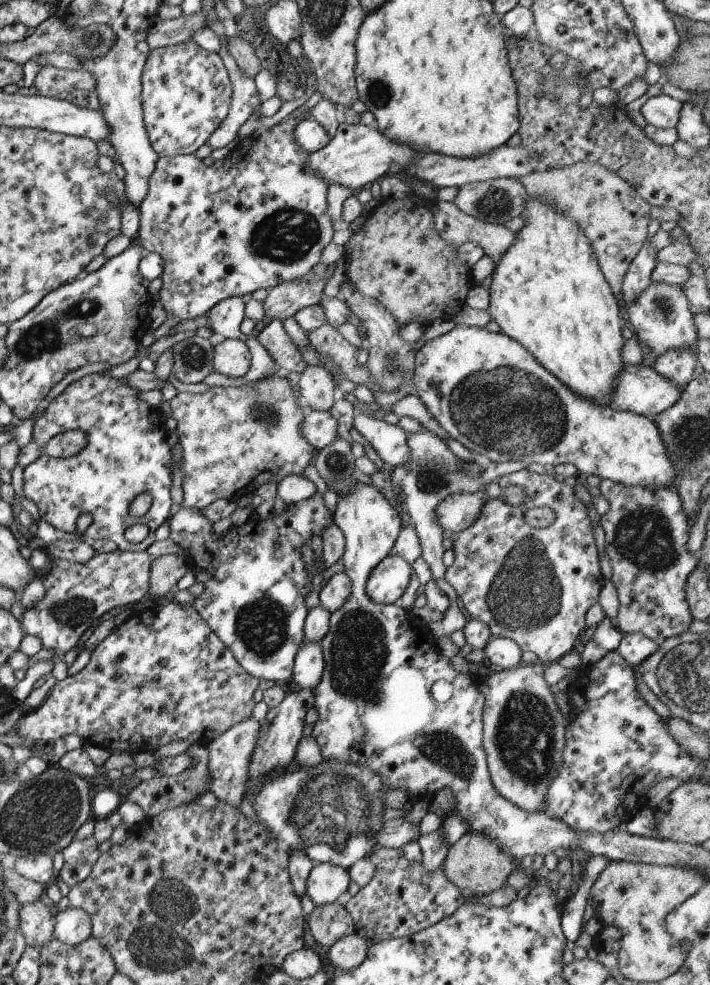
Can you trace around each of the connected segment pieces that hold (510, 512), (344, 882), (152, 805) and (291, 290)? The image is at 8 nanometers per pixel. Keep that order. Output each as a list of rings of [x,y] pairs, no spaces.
[[[527,469],[518,470],[514,473],[508,474],[503,478],[503,482],[507,482],[507,486],[523,486],[523,506],[536,507],[536,506],[545,506],[545,508],[550,508],[553,512],[553,522],[549,526],[544,528],[536,529],[535,527],[528,526],[527,523],[523,521],[523,513],[519,512],[518,509],[513,508],[512,506],[507,506],[503,504],[499,497],[494,499],[488,499],[483,502],[481,510],[479,510],[479,516],[471,522],[471,526],[467,526],[465,530],[461,530],[456,533],[452,533],[450,536],[451,540],[451,558],[453,562],[451,566],[445,569],[445,574],[443,574],[443,579],[453,590],[455,591],[456,596],[459,596],[459,600],[463,603],[463,608],[467,610],[470,618],[482,622],[489,629],[491,637],[507,637],[517,643],[522,652],[529,651],[533,652],[535,656],[543,664],[549,664],[553,661],[558,661],[564,654],[567,654],[571,648],[573,648],[573,642],[585,622],[583,621],[583,616],[589,609],[590,606],[593,606],[597,602],[599,591],[601,590],[603,578],[599,570],[599,559],[597,558],[597,551],[595,548],[595,541],[593,540],[591,532],[591,524],[587,517],[587,508],[584,504],[575,498],[573,488],[568,486],[563,482],[562,479],[551,476],[551,475],[539,475],[533,471],[527,471]]]
[[[317,863],[313,865],[312,869],[306,878],[305,892],[309,896],[314,906],[323,906],[326,904],[335,903],[335,900],[347,892],[347,886],[349,886],[350,878],[347,874],[347,870],[331,863]]]
[[[193,743],[189,744],[186,750],[187,758],[189,758],[189,766],[175,776],[153,777],[149,780],[139,782],[137,786],[129,790],[126,796],[127,801],[137,804],[143,812],[145,820],[157,816],[163,810],[177,808],[182,804],[195,802],[202,793],[209,790],[209,772],[207,772],[207,748],[206,744]]]
[[[305,273],[301,280],[295,279],[289,282],[280,282],[273,288],[266,289],[267,296],[262,302],[264,315],[271,320],[283,322],[289,316],[305,306],[317,305],[321,298],[323,286],[326,280],[321,278],[307,280],[313,274]]]

